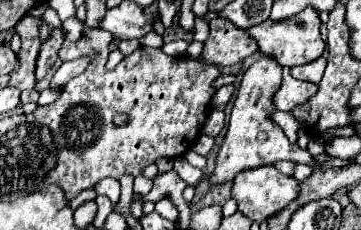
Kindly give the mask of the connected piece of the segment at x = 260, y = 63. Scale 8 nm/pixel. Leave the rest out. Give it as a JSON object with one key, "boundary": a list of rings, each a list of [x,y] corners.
{"boundary":[[[261,55],[243,73],[243,79],[241,79],[235,103],[233,103],[229,129],[227,129],[223,145],[217,153],[215,169],[209,177],[195,187],[195,193],[199,199],[209,191],[209,187],[226,181],[233,181],[235,175],[241,171],[249,171],[249,169],[263,167],[263,165],[273,165],[277,161],[297,161],[297,163],[305,163],[313,169],[321,169],[321,171],[331,169],[329,165],[319,165],[309,151],[303,151],[299,145],[291,145],[289,139],[285,137],[283,129],[269,119],[269,113],[275,111],[273,93],[277,91],[279,85],[281,85],[281,65],[273,63],[273,59],[269,59],[269,55]]]}

